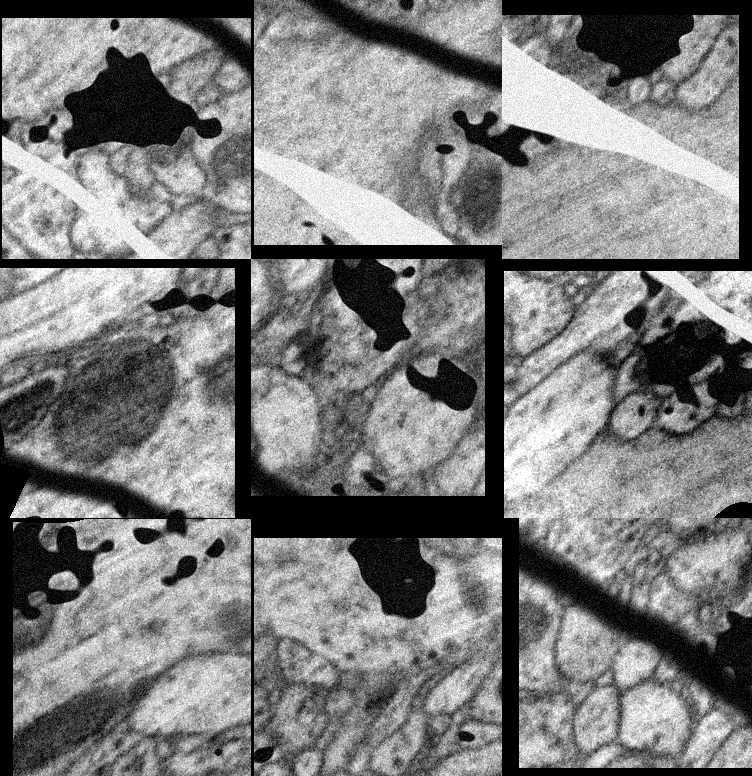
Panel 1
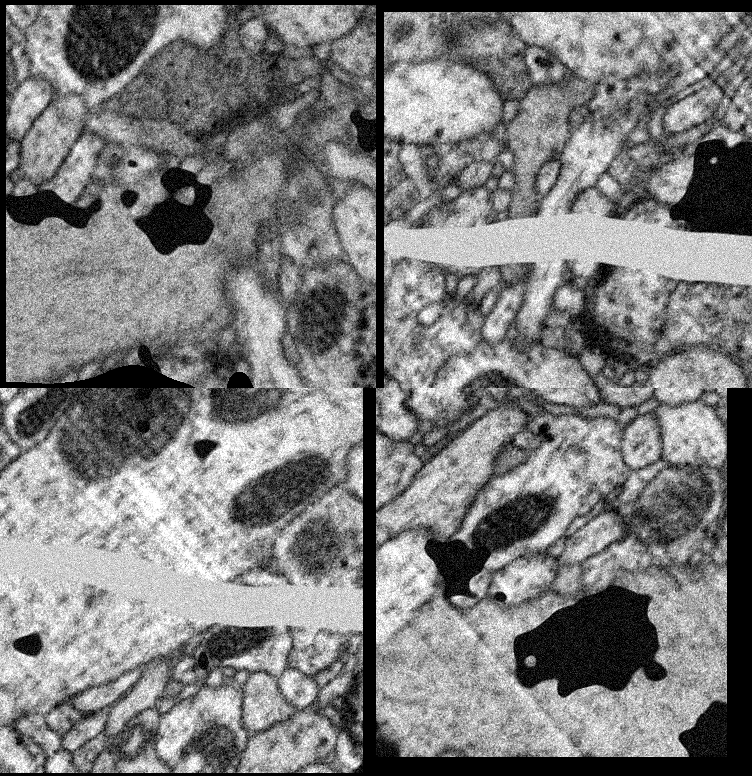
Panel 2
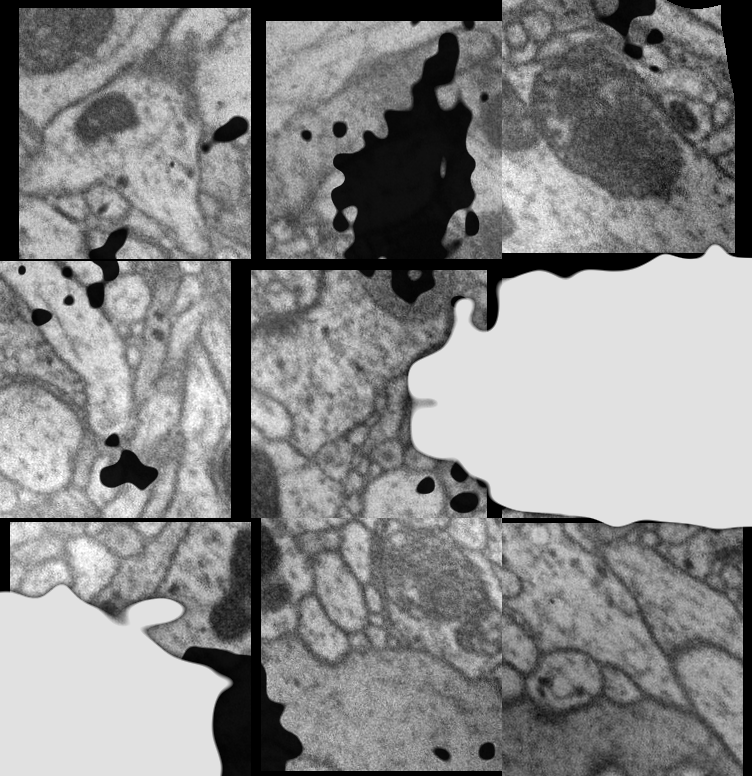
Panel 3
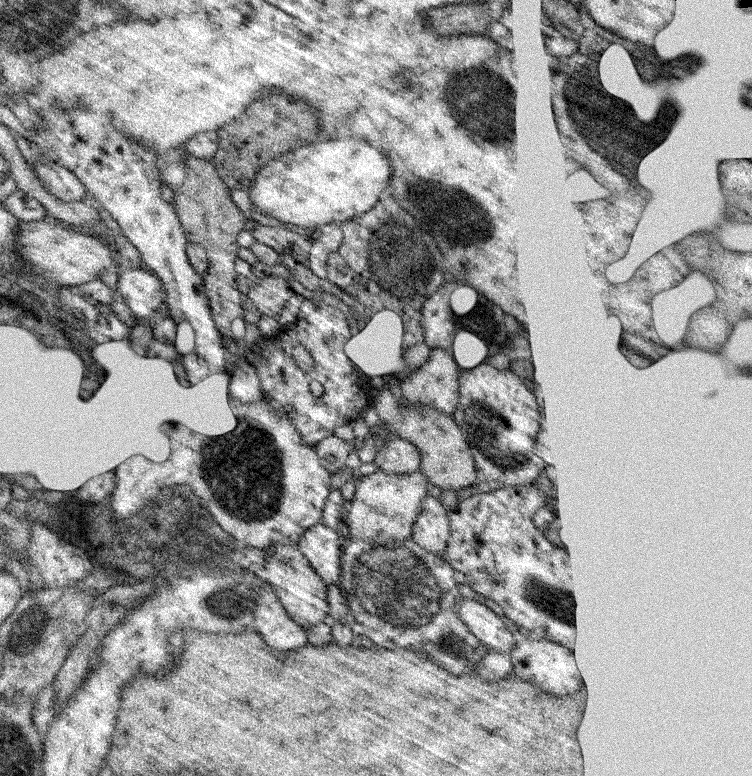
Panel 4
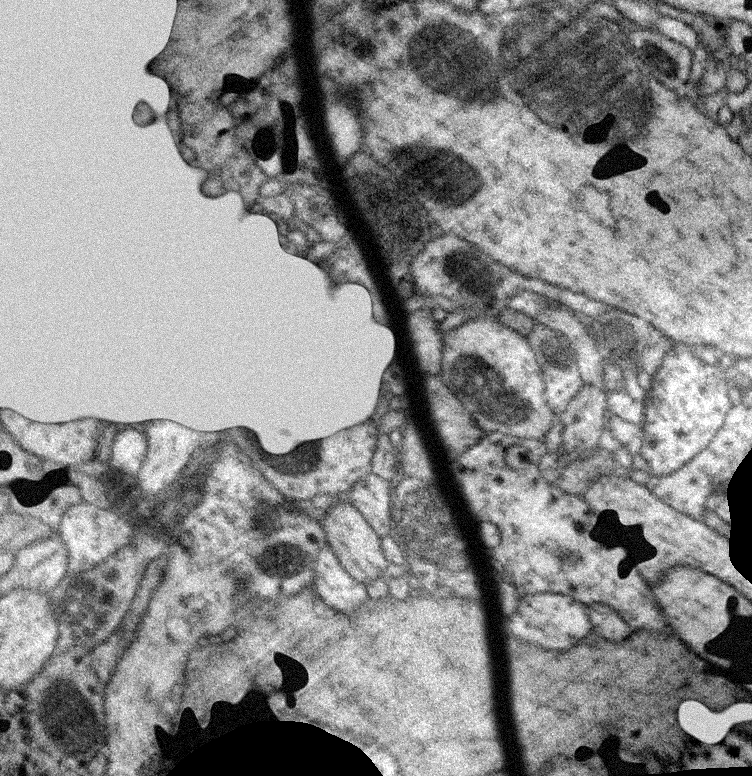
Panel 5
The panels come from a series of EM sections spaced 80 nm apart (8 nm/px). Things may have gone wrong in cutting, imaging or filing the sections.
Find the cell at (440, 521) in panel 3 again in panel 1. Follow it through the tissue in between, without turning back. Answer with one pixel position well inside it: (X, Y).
(651, 718)

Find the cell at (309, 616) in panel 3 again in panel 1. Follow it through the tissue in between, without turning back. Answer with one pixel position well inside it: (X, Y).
(731, 49)

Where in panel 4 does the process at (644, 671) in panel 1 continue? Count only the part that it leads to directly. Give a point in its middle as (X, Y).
(398, 457)

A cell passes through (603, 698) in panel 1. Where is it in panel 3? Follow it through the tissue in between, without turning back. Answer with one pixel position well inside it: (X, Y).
(466, 529)

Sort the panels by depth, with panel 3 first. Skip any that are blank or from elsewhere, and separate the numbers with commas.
3, 5, 4, 2, 1

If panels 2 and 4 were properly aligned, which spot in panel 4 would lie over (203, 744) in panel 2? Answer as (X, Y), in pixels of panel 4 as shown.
(497, 420)

